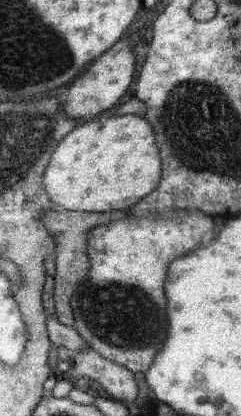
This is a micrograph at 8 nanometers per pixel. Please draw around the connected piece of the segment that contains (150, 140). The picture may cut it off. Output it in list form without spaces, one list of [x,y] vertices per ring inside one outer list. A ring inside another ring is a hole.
[[[125,114],[104,120],[86,120],[72,130],[72,134],[68,134],[68,138],[64,138],[60,144],[60,150],[52,155],[51,164],[43,176],[43,186],[51,201],[59,208],[89,213],[108,212],[136,205],[156,189],[162,176],[162,156],[158,152],[150,124],[135,114]]]

